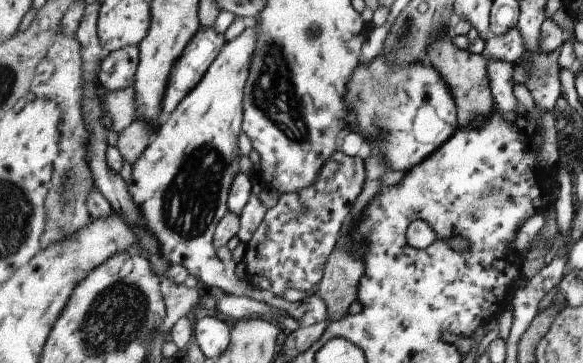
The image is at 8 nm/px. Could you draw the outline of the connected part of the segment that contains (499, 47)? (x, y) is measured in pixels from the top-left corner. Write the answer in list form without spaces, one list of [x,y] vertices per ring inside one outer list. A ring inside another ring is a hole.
[[[518,26],[504,35],[492,35],[486,40],[484,55],[488,60],[506,60],[515,64],[527,51],[526,40]]]

